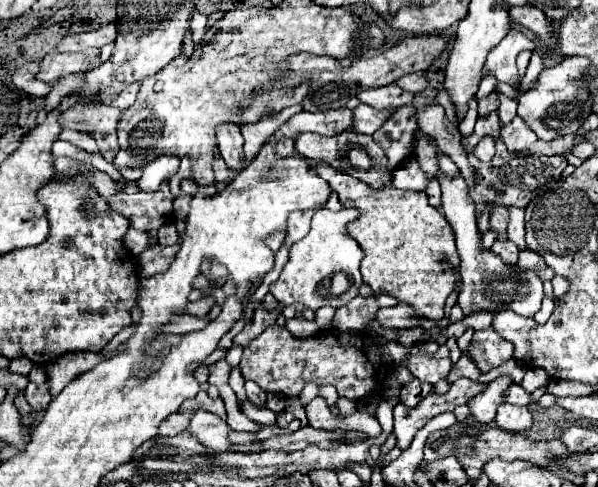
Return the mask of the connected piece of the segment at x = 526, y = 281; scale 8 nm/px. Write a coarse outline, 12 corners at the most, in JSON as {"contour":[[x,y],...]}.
{"contour":[[460,174],[442,178],[454,228],[464,316],[514,310],[544,300],[532,270],[506,266],[482,246],[476,206]]}

